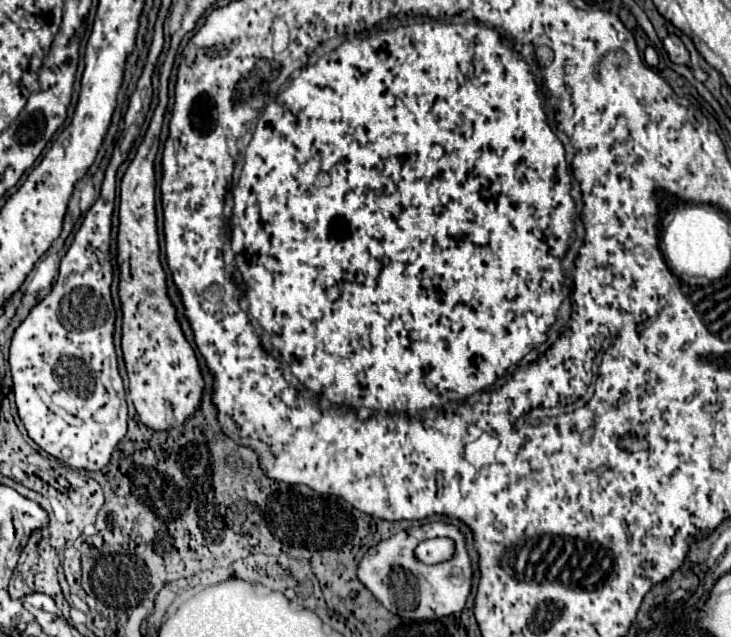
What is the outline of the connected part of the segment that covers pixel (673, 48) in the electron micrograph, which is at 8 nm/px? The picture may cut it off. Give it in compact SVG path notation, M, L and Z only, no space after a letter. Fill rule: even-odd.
M668 35L664 39L664 49L666 49L666 53L668 53L668 57L670 57L672 63L682 63L684 65L690 59L686 47L682 45L682 41L676 35Z

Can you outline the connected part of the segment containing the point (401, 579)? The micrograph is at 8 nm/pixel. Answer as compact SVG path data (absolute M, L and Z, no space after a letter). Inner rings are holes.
M446 521L424 523L418 527L408 527L390 539L372 547L358 565L358 579L372 591L372 595L392 613L404 619L438 619L464 609L466 599L472 589L472 563L466 551L464 533ZM434 537L450 537L456 543L456 557L438 565L424 565L414 557L414 547L420 541Z

